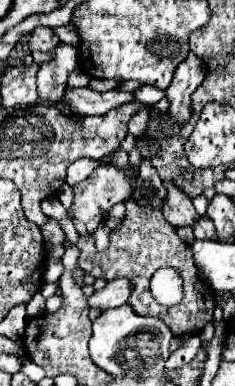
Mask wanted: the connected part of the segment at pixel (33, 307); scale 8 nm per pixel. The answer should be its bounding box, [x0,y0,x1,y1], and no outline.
[26,292,46,318]

